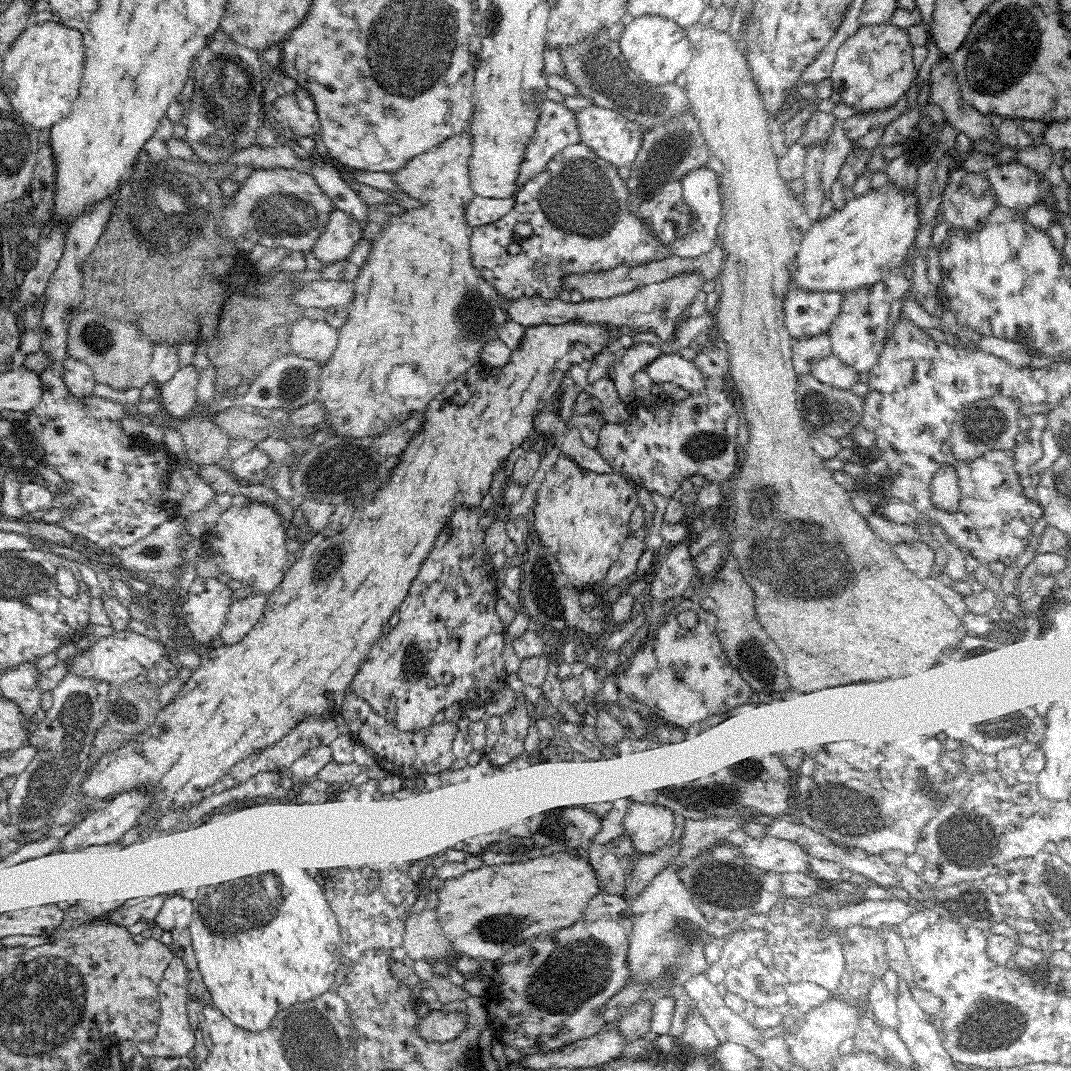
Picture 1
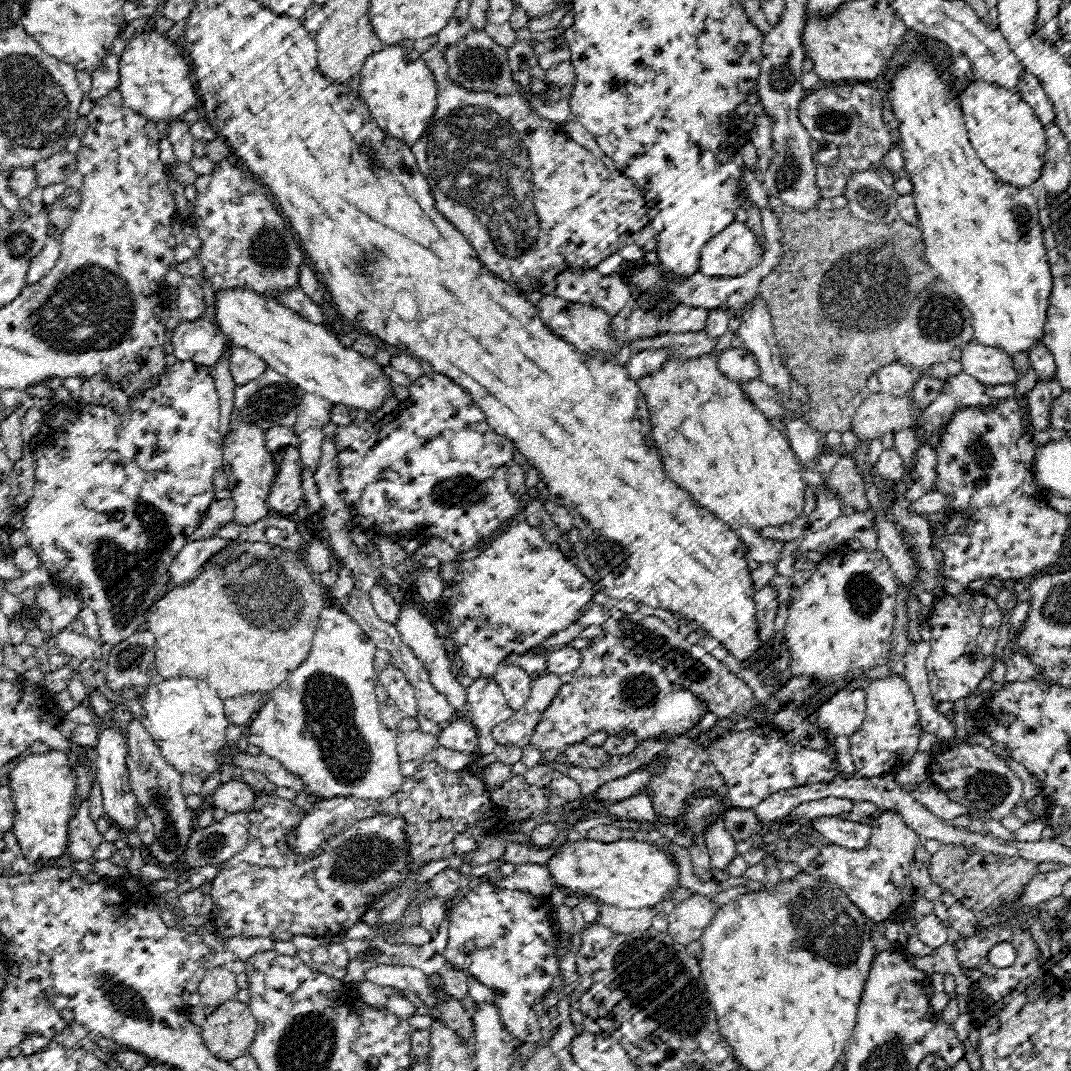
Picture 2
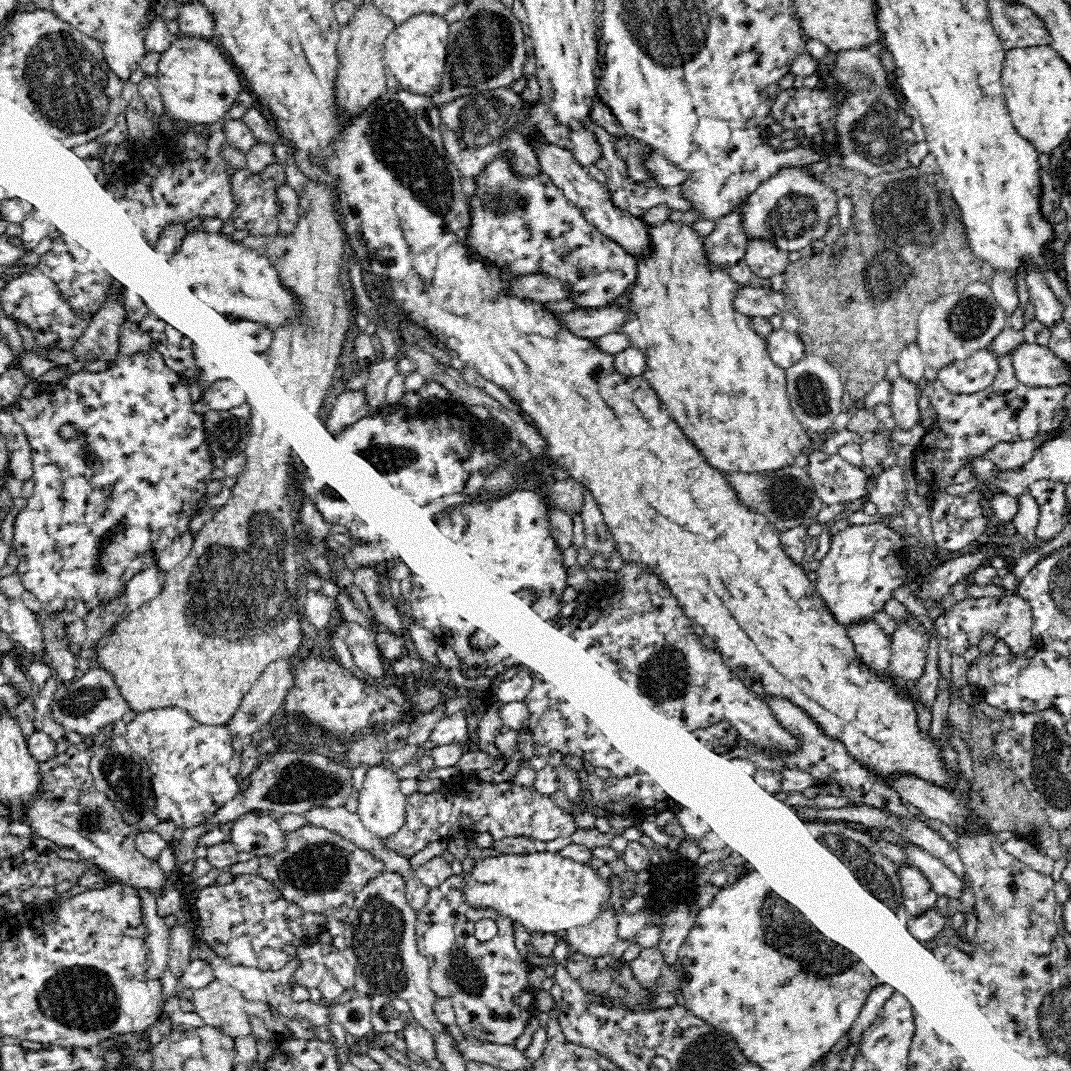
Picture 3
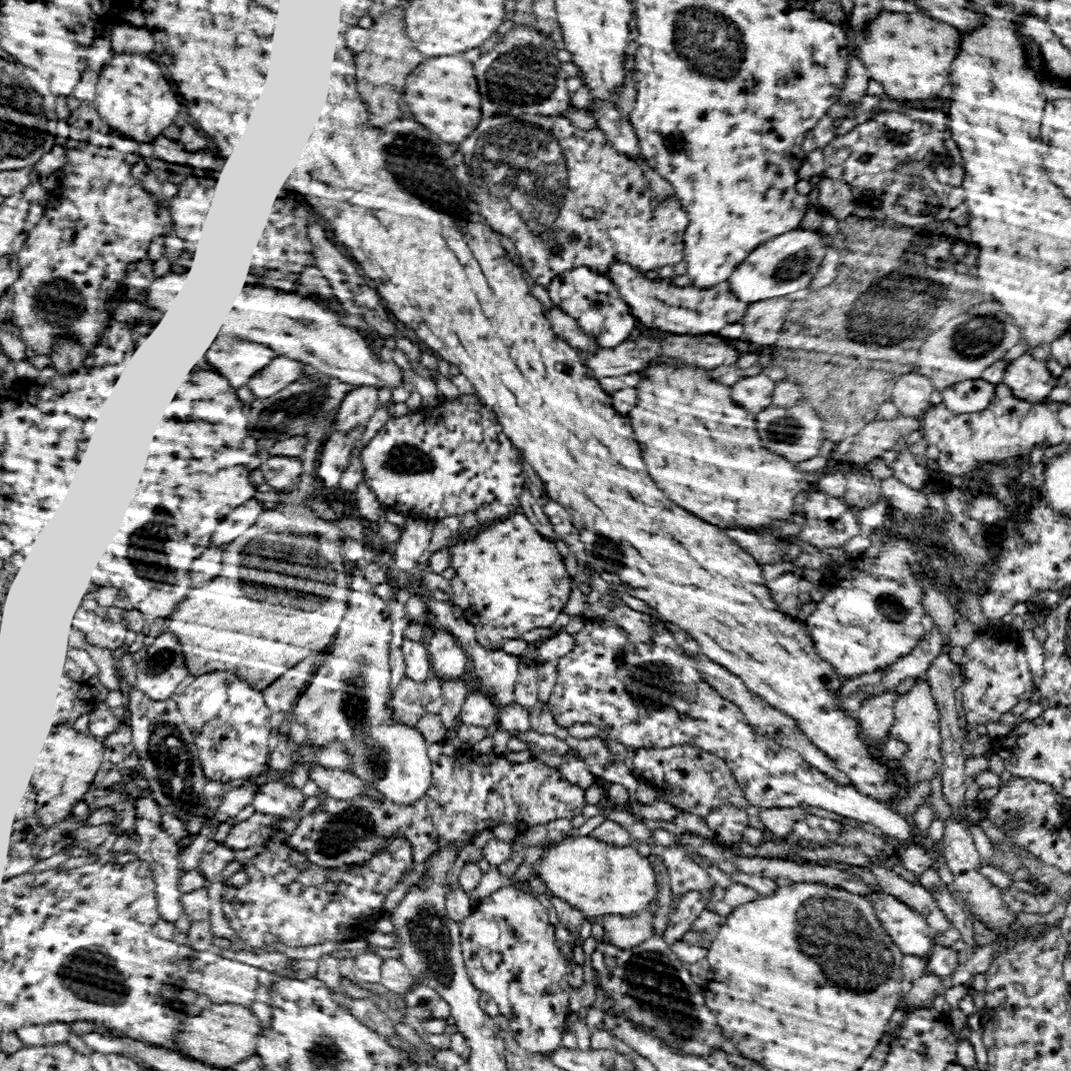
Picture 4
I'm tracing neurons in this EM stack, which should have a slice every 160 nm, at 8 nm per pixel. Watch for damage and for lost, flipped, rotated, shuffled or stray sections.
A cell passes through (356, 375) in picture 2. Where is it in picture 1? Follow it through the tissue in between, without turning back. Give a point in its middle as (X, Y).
(862, 242)

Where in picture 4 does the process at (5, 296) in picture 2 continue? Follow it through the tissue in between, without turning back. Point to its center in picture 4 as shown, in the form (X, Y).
(6, 222)

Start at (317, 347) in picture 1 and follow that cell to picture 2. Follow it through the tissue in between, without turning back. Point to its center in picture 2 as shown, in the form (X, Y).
(739, 364)

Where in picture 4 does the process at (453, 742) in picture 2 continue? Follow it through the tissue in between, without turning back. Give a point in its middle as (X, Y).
(479, 708)

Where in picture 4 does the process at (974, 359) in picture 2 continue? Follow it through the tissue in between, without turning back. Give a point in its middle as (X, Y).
(1030, 380)

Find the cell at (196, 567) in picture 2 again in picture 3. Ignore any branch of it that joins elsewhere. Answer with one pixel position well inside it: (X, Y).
(144, 587)

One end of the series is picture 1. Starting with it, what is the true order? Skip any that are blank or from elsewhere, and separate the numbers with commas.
1, 3, 4, 2

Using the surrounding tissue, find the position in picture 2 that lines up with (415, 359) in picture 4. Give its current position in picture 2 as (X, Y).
(379, 359)

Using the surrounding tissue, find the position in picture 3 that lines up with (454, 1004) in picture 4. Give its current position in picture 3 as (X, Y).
(412, 1009)

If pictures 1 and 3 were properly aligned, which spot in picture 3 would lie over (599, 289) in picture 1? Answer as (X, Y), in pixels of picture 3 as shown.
(485, 301)

